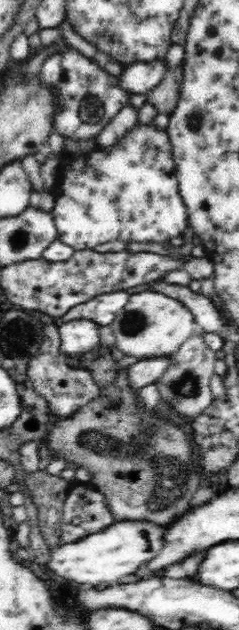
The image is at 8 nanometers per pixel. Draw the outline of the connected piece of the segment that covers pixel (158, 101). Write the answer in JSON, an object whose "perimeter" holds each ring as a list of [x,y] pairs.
{"perimeter":[[[181,65],[169,68],[164,74],[163,80],[159,82],[153,90],[145,94],[146,102],[148,102],[158,114],[170,114],[177,104],[181,81]]]}

